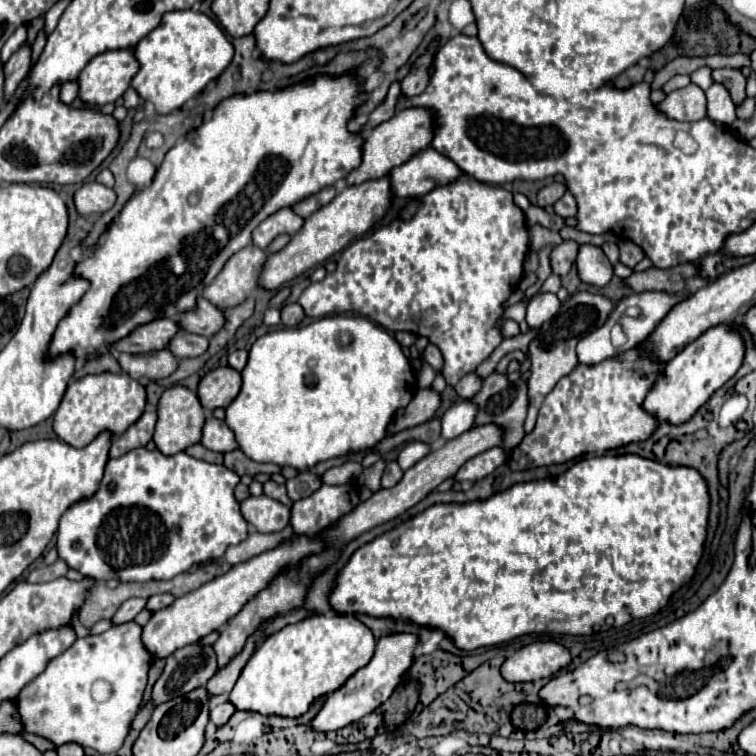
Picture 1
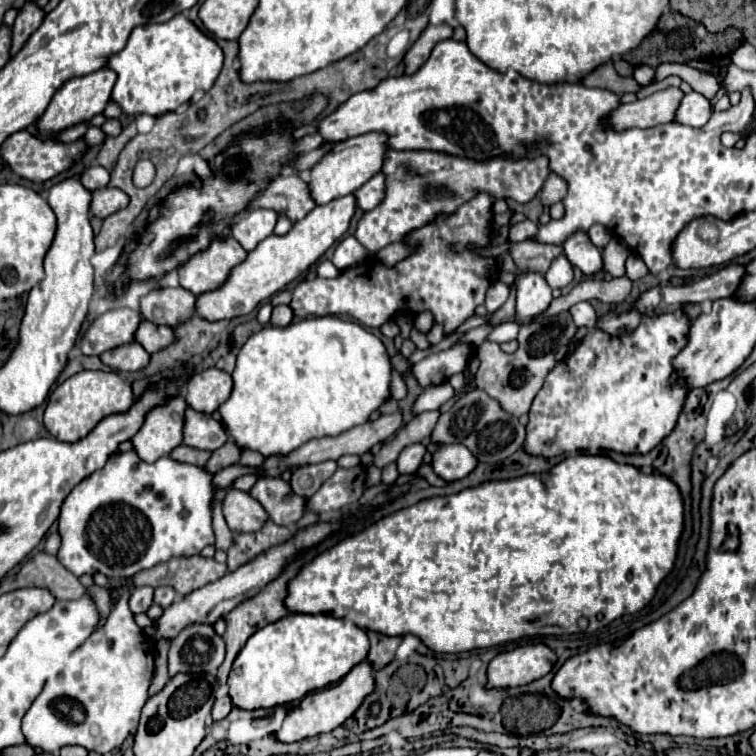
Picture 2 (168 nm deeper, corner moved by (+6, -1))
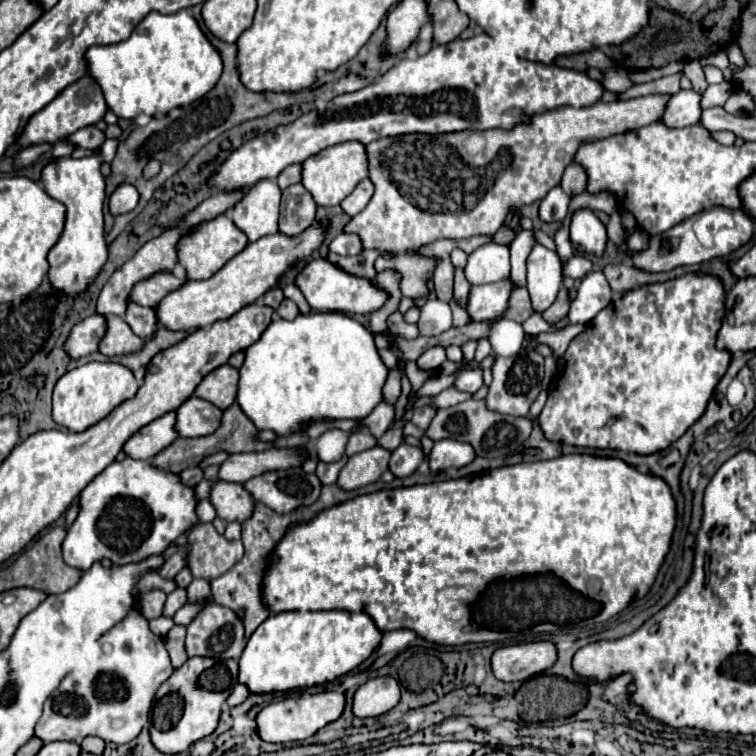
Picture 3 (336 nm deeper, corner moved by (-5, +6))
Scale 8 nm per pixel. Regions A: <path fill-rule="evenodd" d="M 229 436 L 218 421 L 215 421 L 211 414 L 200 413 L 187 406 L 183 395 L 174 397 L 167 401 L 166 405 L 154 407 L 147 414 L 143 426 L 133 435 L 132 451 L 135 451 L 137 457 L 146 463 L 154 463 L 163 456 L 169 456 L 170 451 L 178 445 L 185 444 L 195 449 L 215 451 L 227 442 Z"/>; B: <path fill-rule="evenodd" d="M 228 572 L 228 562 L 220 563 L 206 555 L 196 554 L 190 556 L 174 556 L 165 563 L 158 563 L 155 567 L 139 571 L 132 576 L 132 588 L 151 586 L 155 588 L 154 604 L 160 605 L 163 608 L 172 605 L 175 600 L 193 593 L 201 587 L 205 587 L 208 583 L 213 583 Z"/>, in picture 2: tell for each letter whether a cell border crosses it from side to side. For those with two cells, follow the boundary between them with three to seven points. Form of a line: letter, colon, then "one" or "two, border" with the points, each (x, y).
A: two, border (187, 406), (183, 414), (183, 443)
B: two, border (155, 588), (161, 585), (168, 585), (179, 597)

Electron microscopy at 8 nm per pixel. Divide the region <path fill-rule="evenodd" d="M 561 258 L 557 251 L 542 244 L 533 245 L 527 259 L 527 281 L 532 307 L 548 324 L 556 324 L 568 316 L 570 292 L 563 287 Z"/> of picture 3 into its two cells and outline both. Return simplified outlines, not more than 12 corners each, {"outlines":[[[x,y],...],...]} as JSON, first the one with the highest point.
{"outlines":[[[542,244],[527,259],[532,307],[541,313],[563,287],[561,258]],[[561,287],[555,302],[541,312],[548,324],[568,316],[571,306],[568,288]]]}

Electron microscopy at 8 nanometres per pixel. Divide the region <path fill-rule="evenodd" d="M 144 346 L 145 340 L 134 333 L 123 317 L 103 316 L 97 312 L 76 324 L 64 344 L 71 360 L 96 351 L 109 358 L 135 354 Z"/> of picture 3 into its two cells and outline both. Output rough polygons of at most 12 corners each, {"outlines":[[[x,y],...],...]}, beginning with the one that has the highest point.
{"outlines":[[[106,316],[76,324],[64,344],[71,360],[99,351]],[[106,316],[99,351],[111,358],[143,350],[121,316]]]}

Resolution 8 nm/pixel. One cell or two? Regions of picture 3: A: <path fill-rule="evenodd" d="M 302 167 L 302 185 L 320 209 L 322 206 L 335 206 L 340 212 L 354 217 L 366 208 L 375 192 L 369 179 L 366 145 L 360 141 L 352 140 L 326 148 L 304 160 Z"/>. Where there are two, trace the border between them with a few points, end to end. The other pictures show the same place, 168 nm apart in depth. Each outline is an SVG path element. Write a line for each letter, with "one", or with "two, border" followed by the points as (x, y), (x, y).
A: two, border (368, 177), (365, 177), (338, 207)

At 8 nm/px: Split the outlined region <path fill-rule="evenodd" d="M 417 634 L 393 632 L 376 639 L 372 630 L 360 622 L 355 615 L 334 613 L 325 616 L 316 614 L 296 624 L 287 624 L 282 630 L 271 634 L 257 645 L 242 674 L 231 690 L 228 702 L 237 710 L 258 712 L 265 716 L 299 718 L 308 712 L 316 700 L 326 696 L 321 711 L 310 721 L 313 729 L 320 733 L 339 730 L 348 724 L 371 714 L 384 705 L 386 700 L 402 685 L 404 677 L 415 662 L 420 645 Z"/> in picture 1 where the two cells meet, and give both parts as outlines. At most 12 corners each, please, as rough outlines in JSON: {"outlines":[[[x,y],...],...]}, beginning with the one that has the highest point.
{"outlines":[[[316,614],[257,645],[228,702],[299,718],[376,636]],[[417,634],[376,639],[369,664],[310,721],[337,731],[382,707],[402,685]]]}

